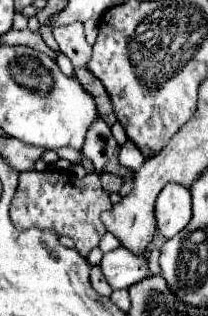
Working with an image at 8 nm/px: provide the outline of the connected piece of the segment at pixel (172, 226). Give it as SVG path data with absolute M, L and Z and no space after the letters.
M167 184L155 204L157 232L163 238L173 238L191 220L191 192L177 184Z

